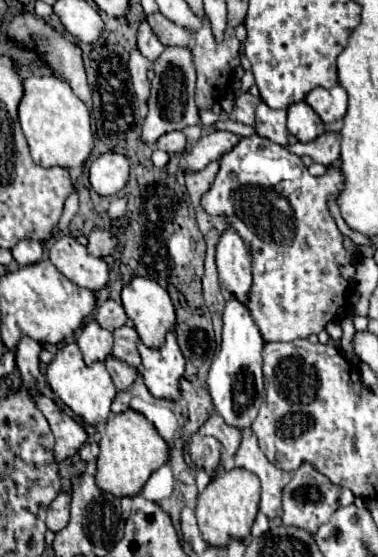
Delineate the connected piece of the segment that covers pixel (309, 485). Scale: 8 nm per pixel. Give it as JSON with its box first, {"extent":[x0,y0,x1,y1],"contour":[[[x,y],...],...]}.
{"extent":[282,463,354,533],"contour":[[[304,463],[300,469],[296,469],[292,473],[290,483],[284,487],[282,491],[282,505],[284,505],[284,513],[282,513],[282,523],[284,525],[296,525],[308,533],[316,533],[320,525],[328,523],[328,519],[332,517],[332,513],[340,507],[346,507],[354,503],[354,495],[344,489],[344,487],[336,487],[334,483],[330,483],[328,477],[324,477],[322,473],[318,473],[312,465]]]}

